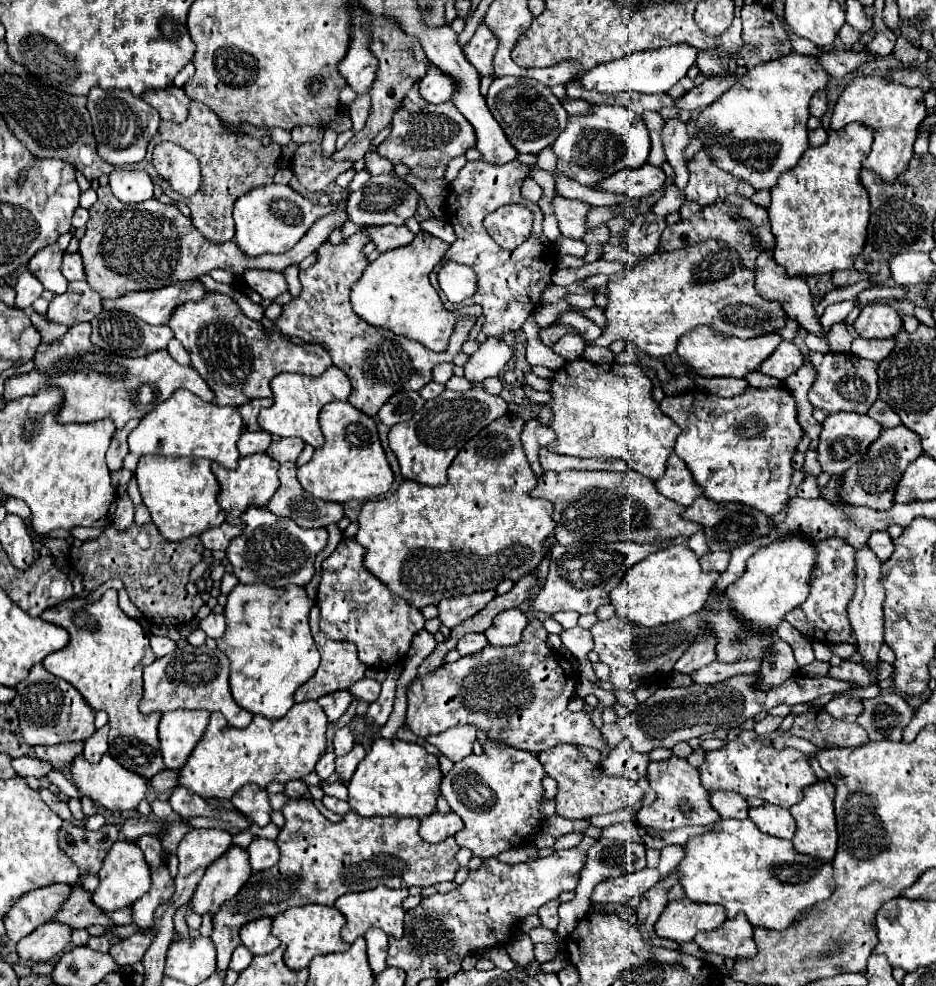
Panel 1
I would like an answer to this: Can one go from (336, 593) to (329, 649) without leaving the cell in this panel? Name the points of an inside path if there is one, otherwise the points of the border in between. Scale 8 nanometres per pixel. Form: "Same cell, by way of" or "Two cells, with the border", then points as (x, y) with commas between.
Two cells, with the border (315, 605), (318, 605), (320, 609), (319, 631), (321, 635), (332, 640), (341, 640), (355, 644), (358, 658), (367, 667)

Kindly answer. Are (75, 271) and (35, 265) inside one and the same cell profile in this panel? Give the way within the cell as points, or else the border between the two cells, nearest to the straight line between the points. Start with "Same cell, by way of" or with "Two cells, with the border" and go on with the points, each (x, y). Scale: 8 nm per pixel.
Two cells, with the border (65, 251), (64, 259), (63, 261), (61, 261), (61, 271), (62, 274), (69, 280), (69, 282)

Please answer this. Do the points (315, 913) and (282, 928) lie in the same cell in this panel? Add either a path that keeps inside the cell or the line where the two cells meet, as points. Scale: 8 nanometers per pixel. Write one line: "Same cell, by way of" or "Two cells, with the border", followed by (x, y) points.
Same cell, by way of (297, 929)

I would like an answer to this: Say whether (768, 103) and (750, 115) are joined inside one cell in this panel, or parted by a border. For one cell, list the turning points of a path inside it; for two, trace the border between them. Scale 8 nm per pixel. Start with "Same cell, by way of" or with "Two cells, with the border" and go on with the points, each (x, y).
Same cell, by way of (750, 116)

